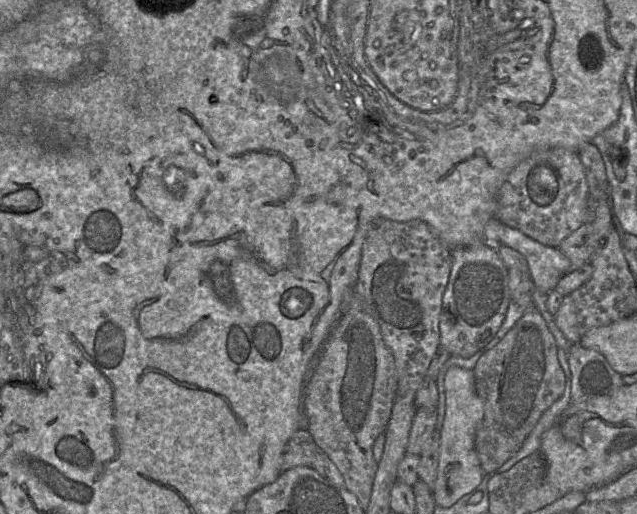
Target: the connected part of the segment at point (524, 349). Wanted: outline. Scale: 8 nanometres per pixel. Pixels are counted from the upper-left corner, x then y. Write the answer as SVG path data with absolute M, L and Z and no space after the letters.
M534 306L530 308L526 313L515 323L515 325L506 333L506 335L501 339L501 341L495 345L493 348L485 351L478 359L473 374L475 377L475 387L476 392L483 402L484 406L484 416L478 426L475 435L475 449L479 457L481 466L485 473L494 473L498 468L500 468L509 458L511 458L523 445L526 438L532 432L536 424L538 423L542 414L550 408L550 406L557 401L564 393L566 386L566 376L558 360L558 346L556 339L552 332L550 331L548 324L543 318L539 310Z

